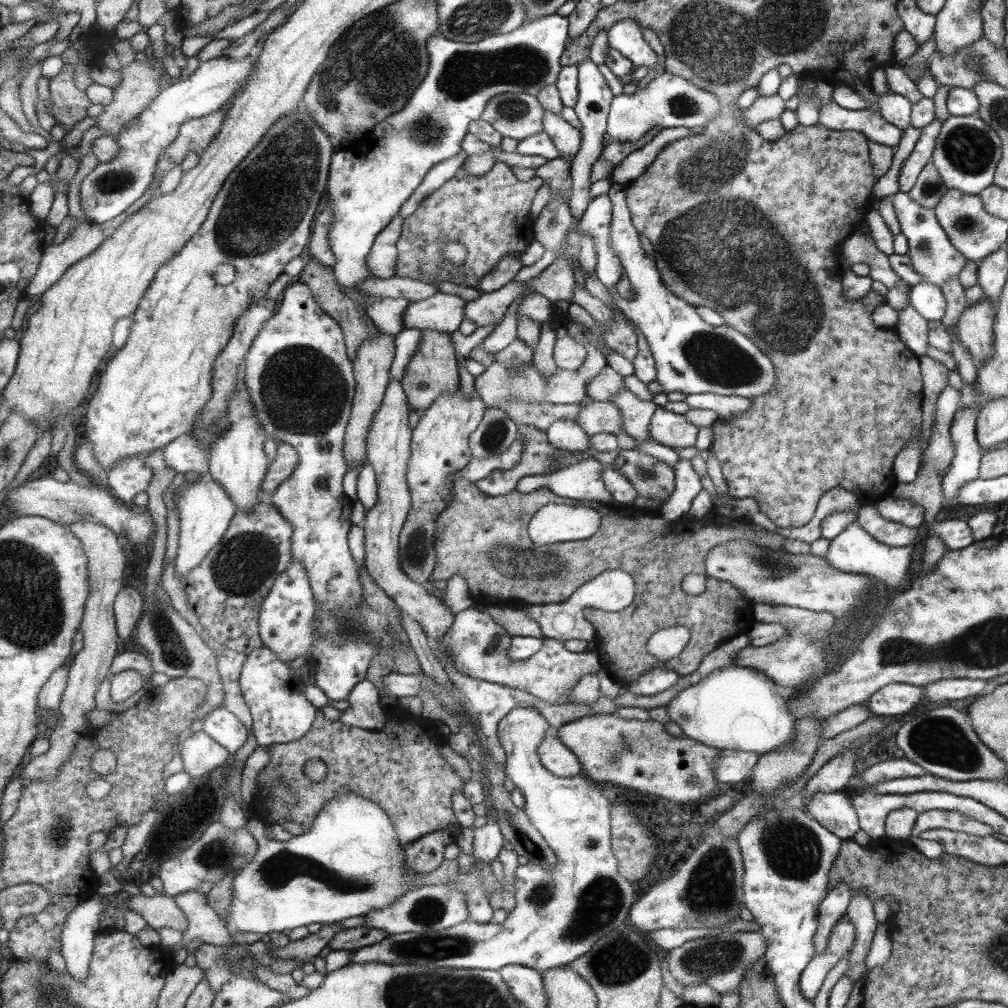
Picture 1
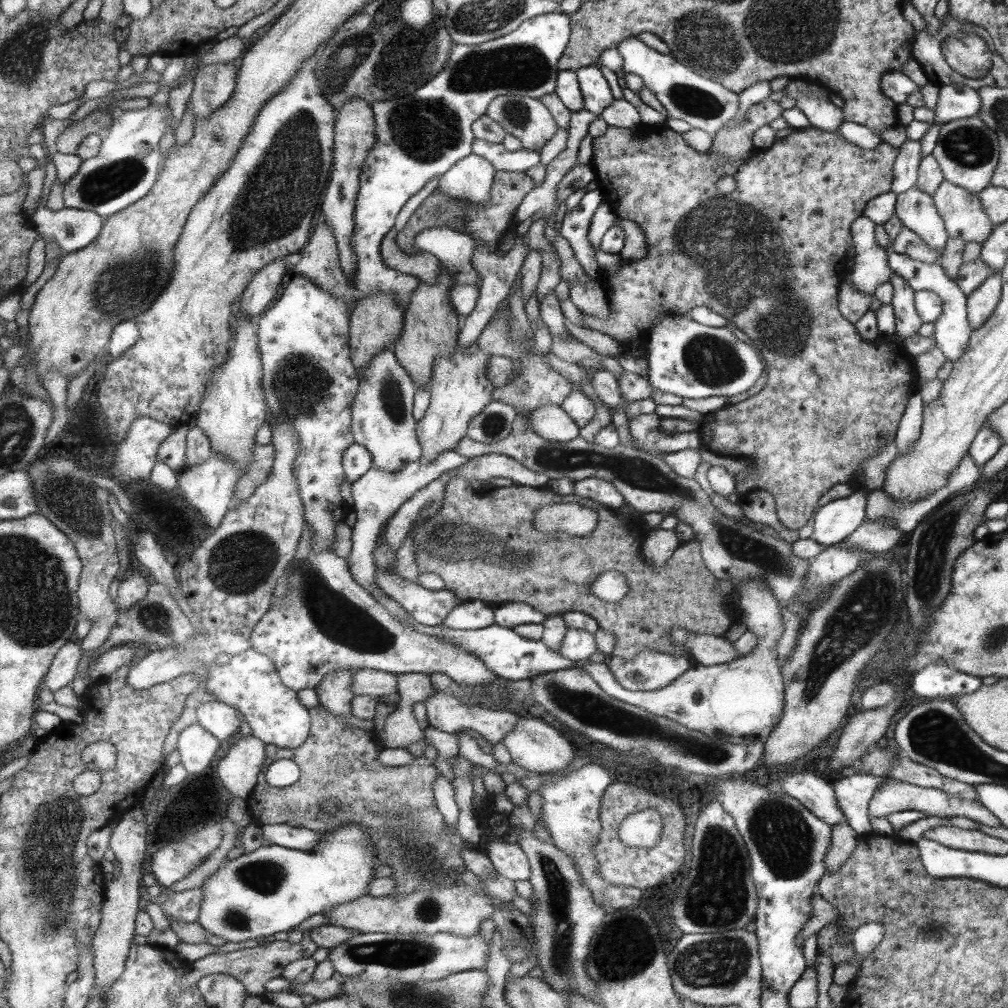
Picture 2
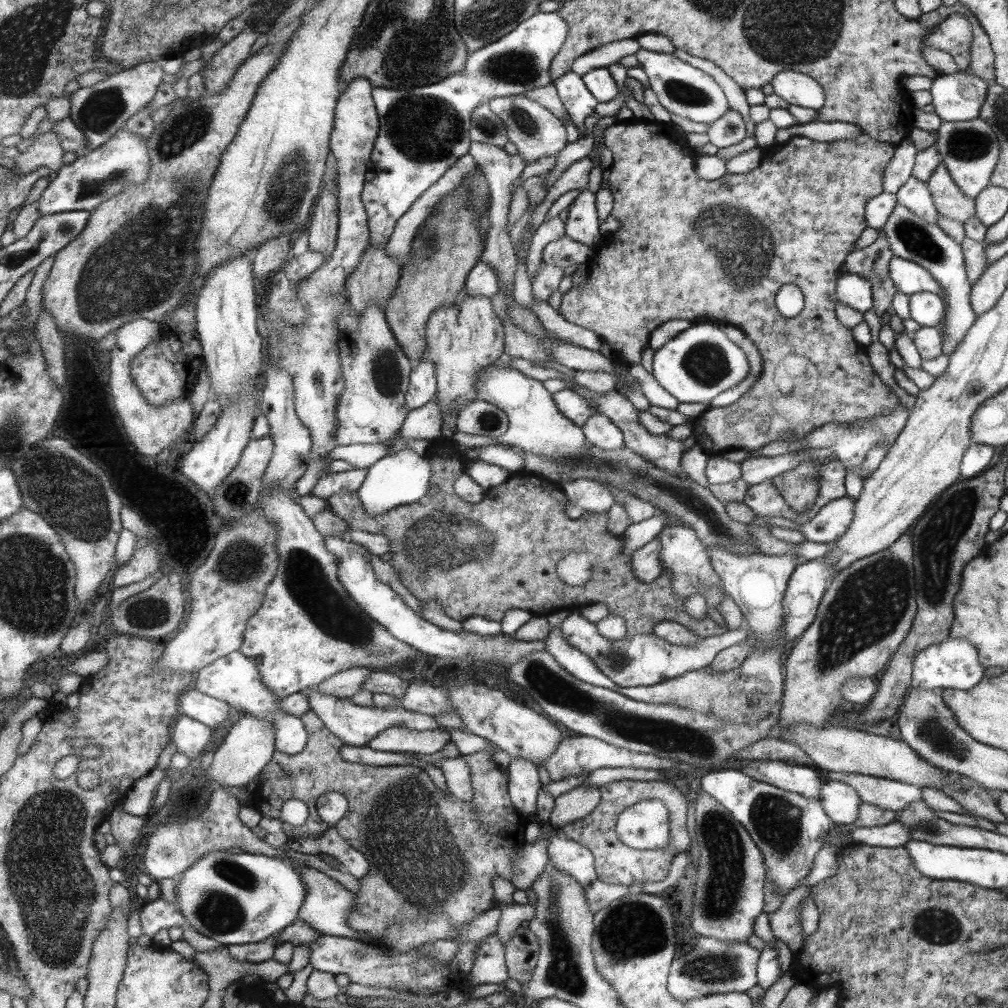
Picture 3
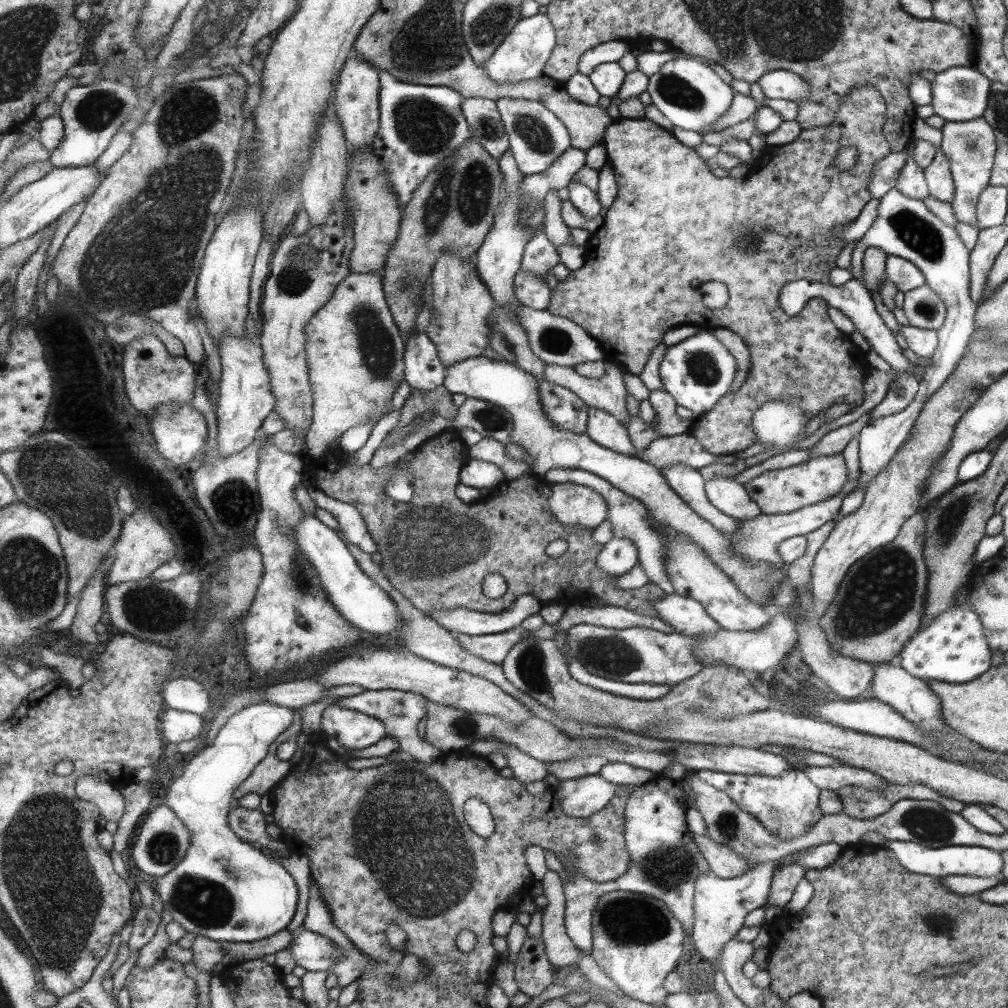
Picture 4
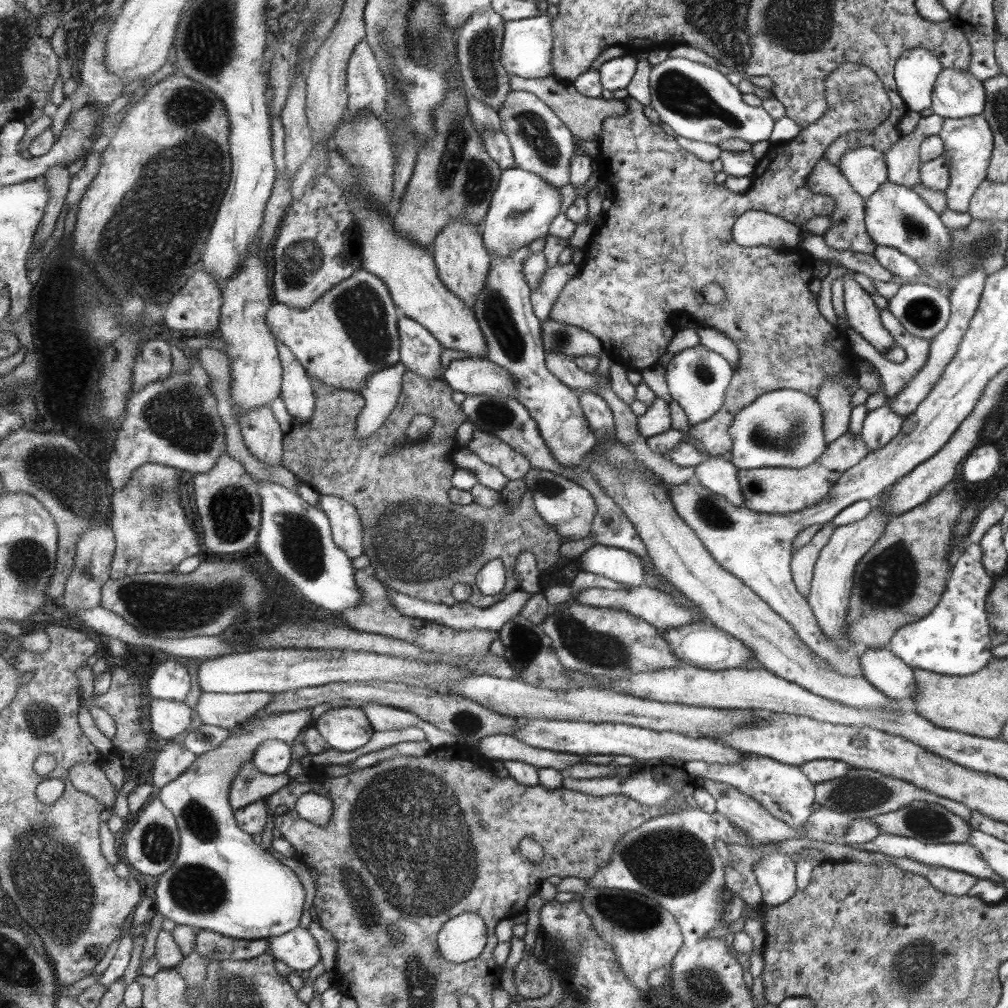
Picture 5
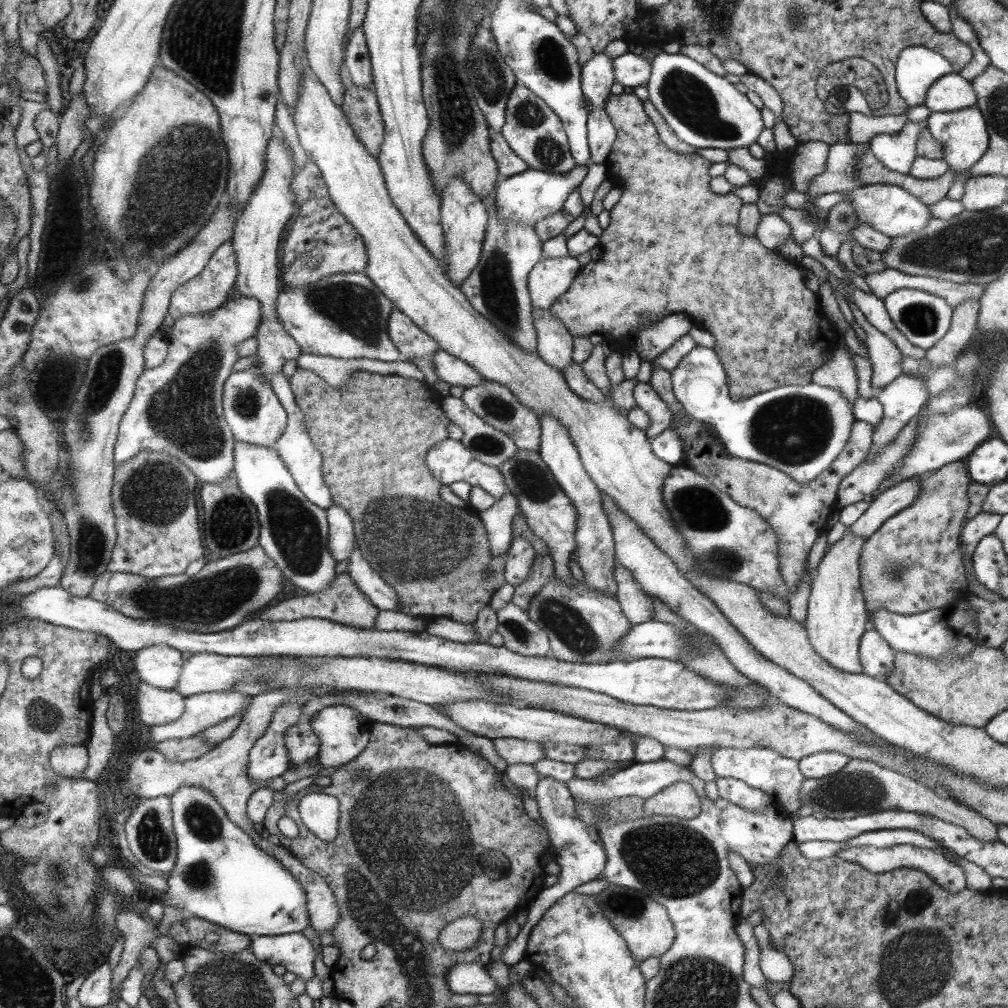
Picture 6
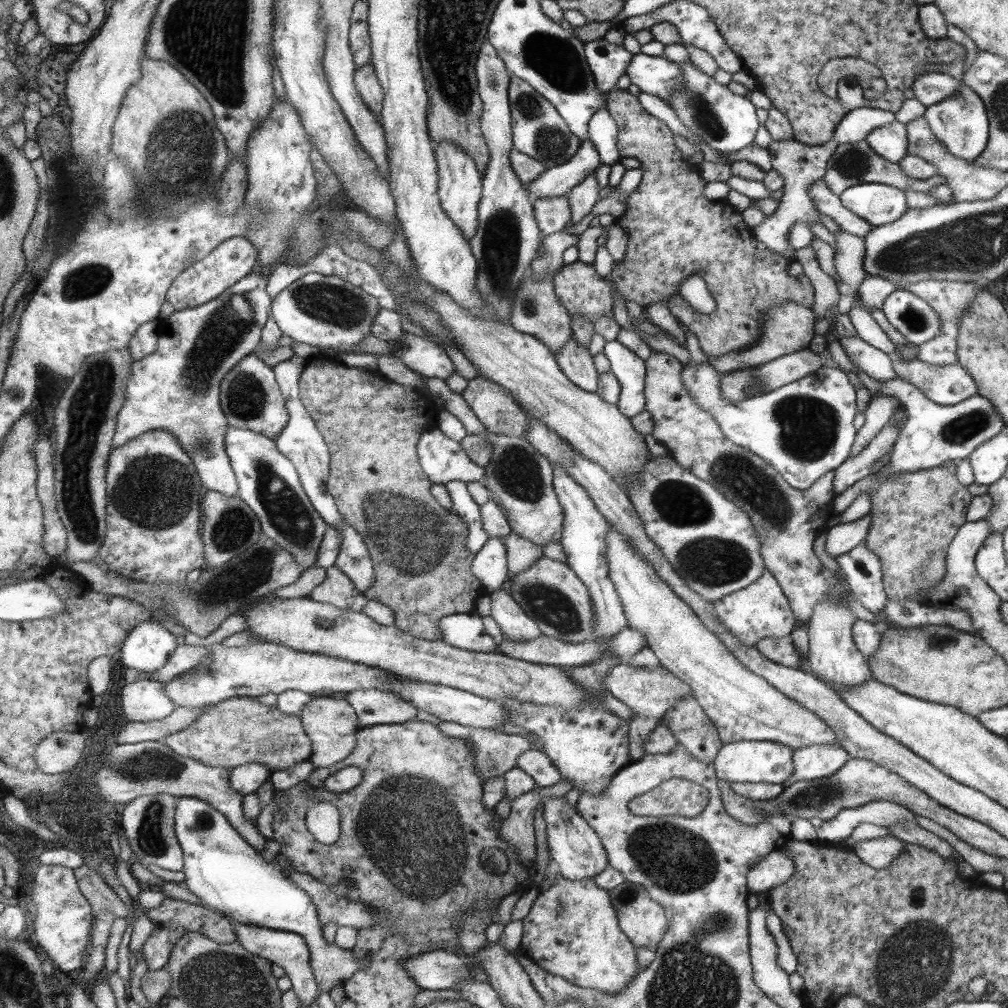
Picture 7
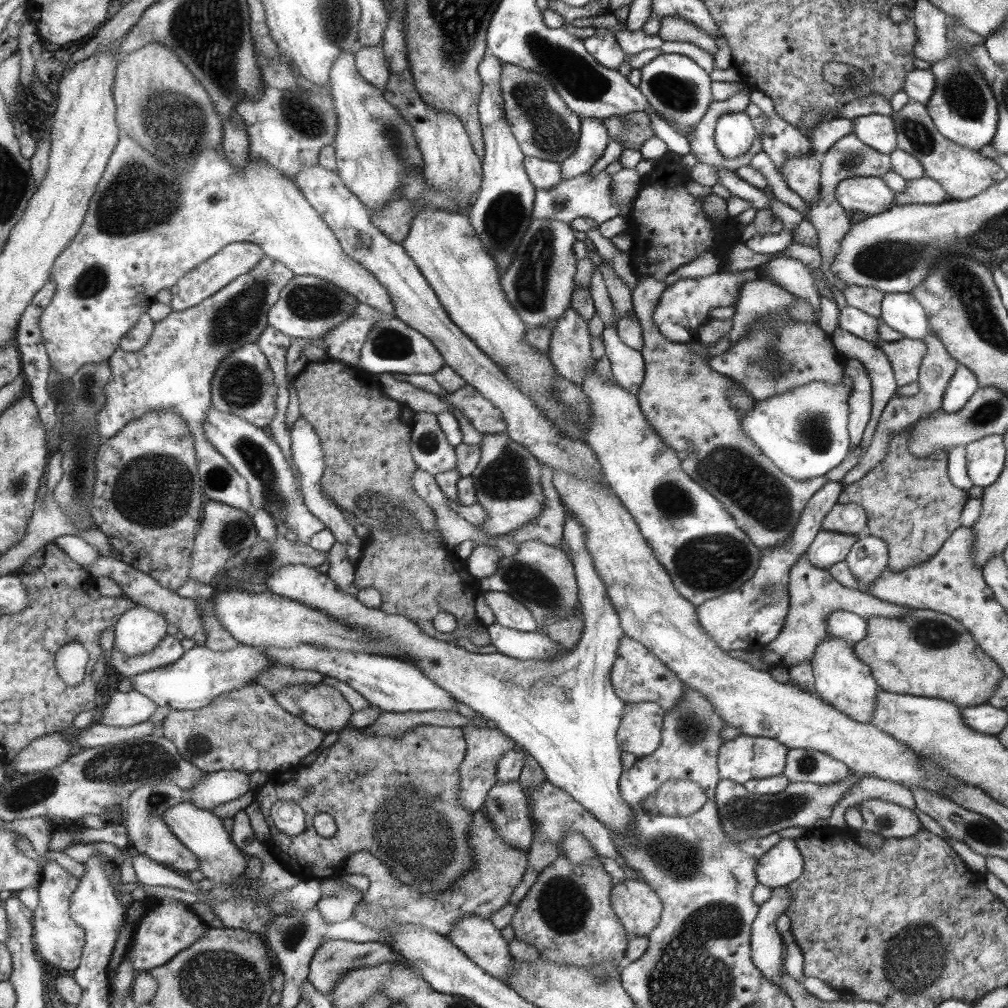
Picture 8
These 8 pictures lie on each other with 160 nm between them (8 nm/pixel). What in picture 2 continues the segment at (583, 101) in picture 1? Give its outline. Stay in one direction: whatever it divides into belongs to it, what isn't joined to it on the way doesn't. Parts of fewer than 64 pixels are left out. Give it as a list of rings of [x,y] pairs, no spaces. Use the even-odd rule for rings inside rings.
[[[595,65],[579,67],[576,71],[576,77],[579,81],[579,89],[584,101],[584,110],[600,116],[607,108],[613,98],[607,88],[607,82],[599,74]]]

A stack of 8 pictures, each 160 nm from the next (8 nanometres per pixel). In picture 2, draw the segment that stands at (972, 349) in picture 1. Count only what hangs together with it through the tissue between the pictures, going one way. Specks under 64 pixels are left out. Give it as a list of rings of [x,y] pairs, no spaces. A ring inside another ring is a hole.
[[[1000,271],[992,272],[969,296],[966,296],[966,318],[969,327],[981,327],[996,308],[1000,300]]]

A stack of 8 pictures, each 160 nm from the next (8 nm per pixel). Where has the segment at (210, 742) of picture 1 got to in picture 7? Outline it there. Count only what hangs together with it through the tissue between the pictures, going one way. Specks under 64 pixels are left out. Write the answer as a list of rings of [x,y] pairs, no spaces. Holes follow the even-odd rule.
[[[141,677],[125,686],[121,698],[125,717],[135,723],[161,720],[177,707],[160,682]]]

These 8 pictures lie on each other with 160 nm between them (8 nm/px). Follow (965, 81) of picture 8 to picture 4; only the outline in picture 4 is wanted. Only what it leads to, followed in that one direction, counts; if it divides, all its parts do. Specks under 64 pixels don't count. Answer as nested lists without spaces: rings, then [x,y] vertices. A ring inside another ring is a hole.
[[[982,118],[965,122],[947,122],[940,128],[942,139],[939,144],[941,152],[948,157],[951,164],[952,181],[955,185],[955,195],[950,202],[955,218],[963,224],[978,228],[976,219],[976,204],[981,191],[988,186],[990,170],[994,163],[996,140],[991,126]]]

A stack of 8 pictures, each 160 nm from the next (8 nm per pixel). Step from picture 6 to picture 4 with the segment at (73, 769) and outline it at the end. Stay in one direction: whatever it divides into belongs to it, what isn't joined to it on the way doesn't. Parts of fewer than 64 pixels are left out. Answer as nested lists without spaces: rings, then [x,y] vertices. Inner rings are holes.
[[[92,774],[82,776],[77,783],[76,792],[79,799],[95,804],[107,821],[119,824],[125,817],[127,800],[120,788],[103,783],[98,776]]]

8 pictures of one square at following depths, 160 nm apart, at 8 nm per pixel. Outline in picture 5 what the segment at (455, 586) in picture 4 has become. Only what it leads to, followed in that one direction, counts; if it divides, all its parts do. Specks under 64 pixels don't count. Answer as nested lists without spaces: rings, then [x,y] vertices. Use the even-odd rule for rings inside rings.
[[[406,371],[401,380],[401,393],[390,406],[392,413],[373,434],[363,439],[356,434],[356,416],[364,408],[364,397],[357,392],[325,386],[311,377],[308,379],[315,397],[314,409],[308,420],[300,421],[291,416],[291,429],[284,433],[282,467],[318,494],[338,496],[357,509],[362,524],[363,554],[369,558],[369,570],[385,588],[411,598],[453,606],[457,601],[451,596],[451,588],[454,584],[464,583],[471,587],[471,594],[463,603],[487,608],[517,589],[514,566],[522,552],[533,554],[540,579],[542,572],[556,568],[563,570],[571,563],[565,564],[560,559],[559,546],[567,540],[559,536],[556,529],[547,524],[536,511],[533,492],[526,490],[519,502],[509,508],[501,502],[483,508],[473,502],[460,505],[451,501],[448,490],[452,487],[452,474],[456,468],[450,463],[449,457],[453,451],[457,451],[456,430],[466,421],[466,416],[462,408],[451,402],[451,388],[441,378],[425,379]],[[416,414],[429,415],[435,421],[425,437],[415,443],[405,443],[406,428]],[[494,558],[500,560],[505,567],[505,587],[497,595],[481,596],[475,575]]]

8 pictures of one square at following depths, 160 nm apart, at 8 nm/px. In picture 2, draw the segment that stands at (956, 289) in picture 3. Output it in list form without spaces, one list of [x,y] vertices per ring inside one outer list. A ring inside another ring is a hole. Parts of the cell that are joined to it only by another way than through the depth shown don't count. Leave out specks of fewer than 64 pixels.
[[[904,226],[890,242],[889,249],[916,261],[923,261],[929,264],[940,262],[941,252],[938,252],[936,248],[929,248],[922,237],[917,236],[912,229]]]

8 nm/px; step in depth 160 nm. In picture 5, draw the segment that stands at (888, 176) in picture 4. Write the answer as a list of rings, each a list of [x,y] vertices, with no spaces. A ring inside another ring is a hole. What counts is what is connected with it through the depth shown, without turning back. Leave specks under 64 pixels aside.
[[[869,145],[846,151],[837,166],[851,188],[867,199],[881,184],[888,181],[884,152]]]

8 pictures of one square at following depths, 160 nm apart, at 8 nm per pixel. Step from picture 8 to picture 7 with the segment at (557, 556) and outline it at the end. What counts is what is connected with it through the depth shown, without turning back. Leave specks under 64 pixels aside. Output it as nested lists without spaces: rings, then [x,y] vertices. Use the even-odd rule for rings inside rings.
[[[542,556],[507,581],[507,593],[540,627],[540,634],[565,644],[589,641],[594,628],[594,610],[588,590],[565,561]]]

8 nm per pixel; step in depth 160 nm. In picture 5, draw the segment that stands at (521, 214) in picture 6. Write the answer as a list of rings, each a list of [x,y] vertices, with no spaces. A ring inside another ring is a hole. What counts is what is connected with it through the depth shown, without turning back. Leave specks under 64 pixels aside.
[[[515,166],[501,172],[499,186],[492,195],[491,206],[483,220],[482,239],[490,260],[507,258],[521,246],[548,235],[552,220],[559,215],[559,189],[541,180],[536,173]]]

